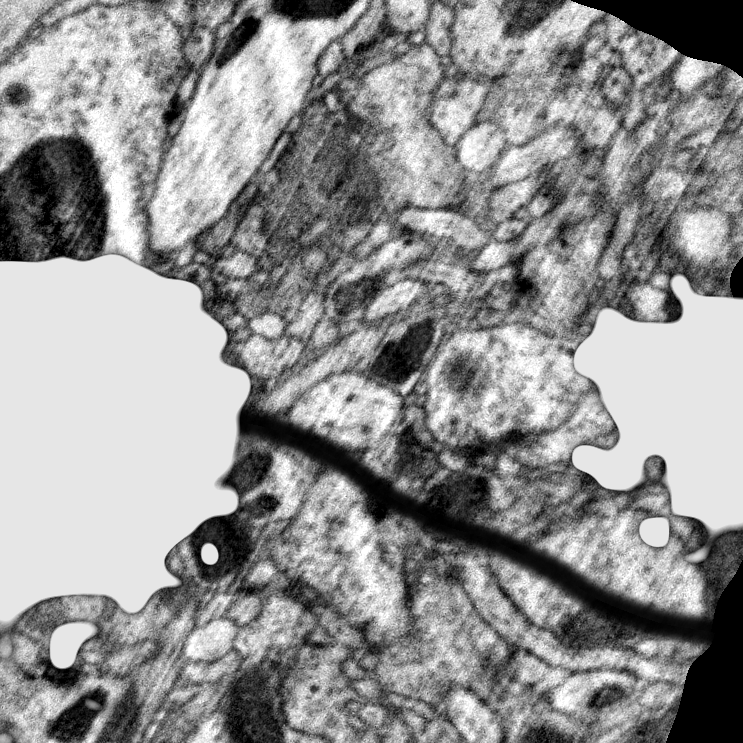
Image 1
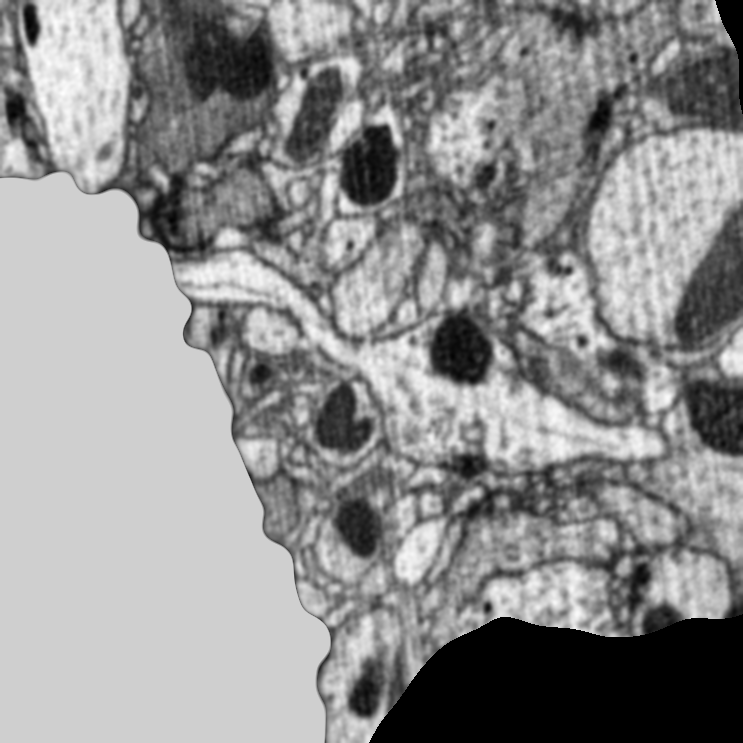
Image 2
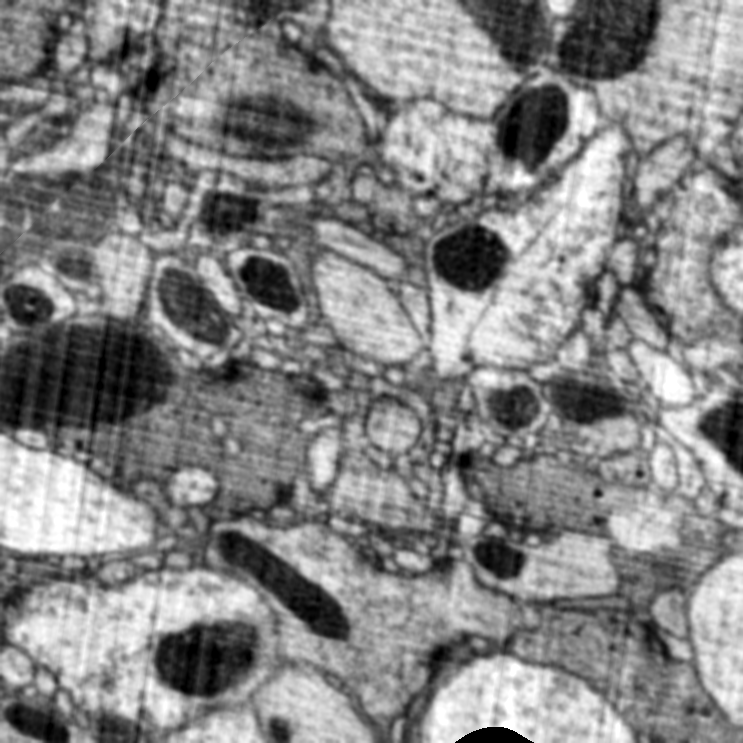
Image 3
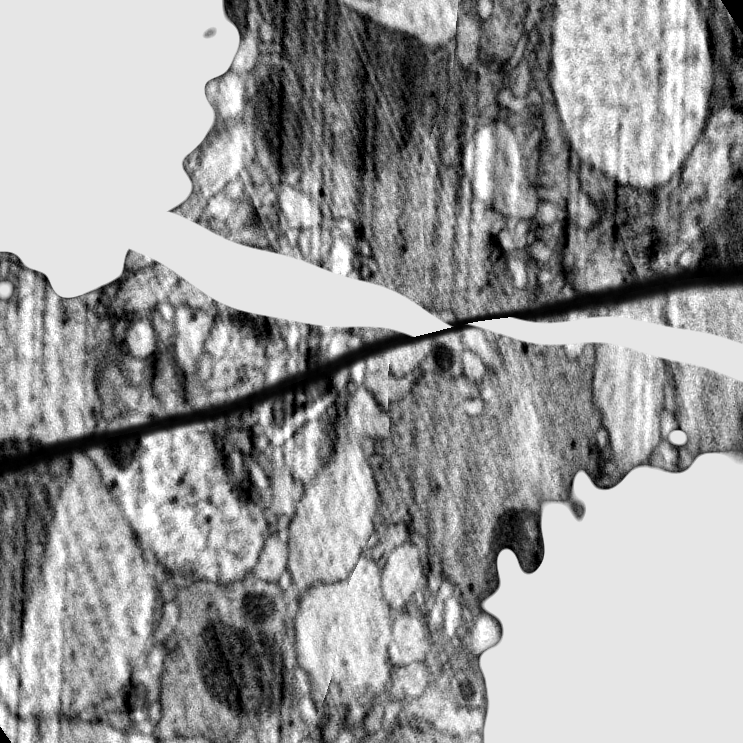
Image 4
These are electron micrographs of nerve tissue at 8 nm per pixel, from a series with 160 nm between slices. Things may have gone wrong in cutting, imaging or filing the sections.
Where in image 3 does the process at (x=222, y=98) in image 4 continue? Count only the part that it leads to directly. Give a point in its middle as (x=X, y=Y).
(x=667, y=380)

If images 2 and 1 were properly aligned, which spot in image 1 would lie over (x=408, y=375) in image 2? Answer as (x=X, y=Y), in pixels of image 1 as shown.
(x=320, y=491)

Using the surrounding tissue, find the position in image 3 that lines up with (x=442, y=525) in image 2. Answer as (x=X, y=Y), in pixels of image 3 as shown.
(x=633, y=338)

